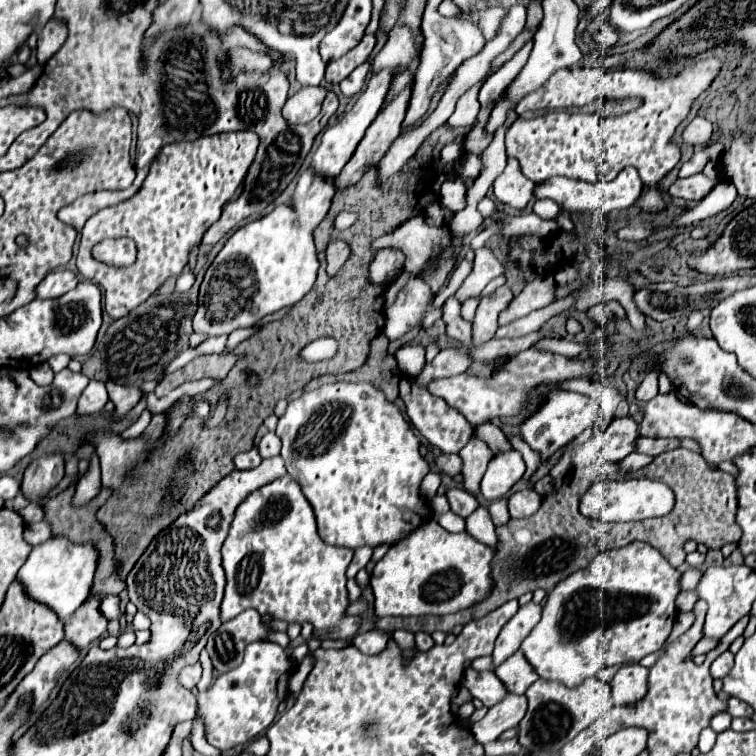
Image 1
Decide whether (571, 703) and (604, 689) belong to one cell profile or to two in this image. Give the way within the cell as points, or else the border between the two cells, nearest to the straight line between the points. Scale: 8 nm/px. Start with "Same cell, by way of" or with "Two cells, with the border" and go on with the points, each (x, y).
Same cell, by way of (576, 709), (594, 698)

